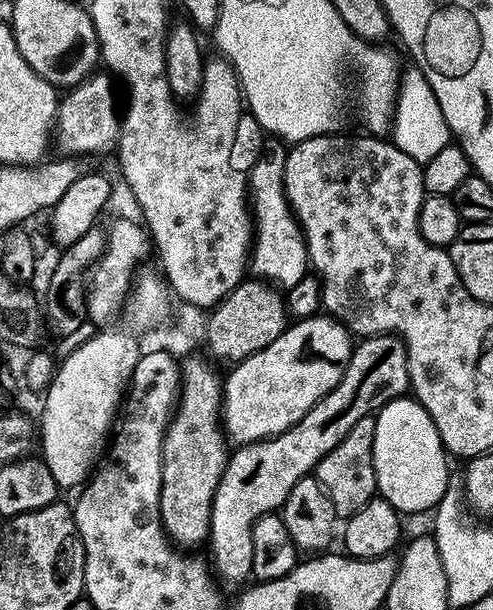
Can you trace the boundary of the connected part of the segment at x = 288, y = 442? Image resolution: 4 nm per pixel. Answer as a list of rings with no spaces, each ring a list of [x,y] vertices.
[[[395,334],[369,336],[361,339],[352,349],[352,357],[334,390],[330,390],[312,407],[294,426],[282,434],[258,440],[254,444],[241,444],[233,451],[231,460],[223,470],[222,478],[215,488],[211,500],[211,520],[209,522],[210,564],[219,581],[238,584],[252,576],[251,570],[251,530],[260,516],[275,513],[283,509],[288,492],[304,476],[315,469],[316,463],[330,450],[334,450],[350,435],[359,420],[364,420],[377,413],[384,404],[392,399],[403,397],[409,391],[408,348],[403,340]]]

